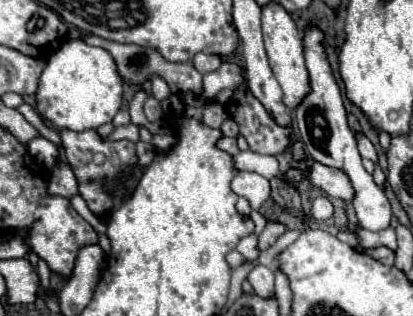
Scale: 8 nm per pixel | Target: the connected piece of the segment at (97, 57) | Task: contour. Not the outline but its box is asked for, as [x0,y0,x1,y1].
[36,40,122,130]

